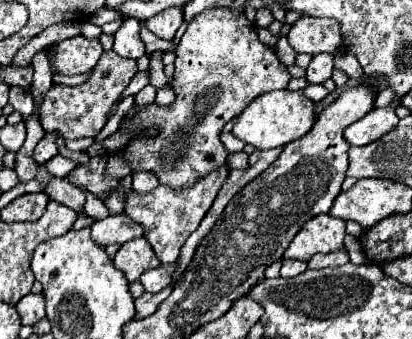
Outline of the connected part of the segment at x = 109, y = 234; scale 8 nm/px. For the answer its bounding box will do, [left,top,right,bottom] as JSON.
[92,214,142,246]

